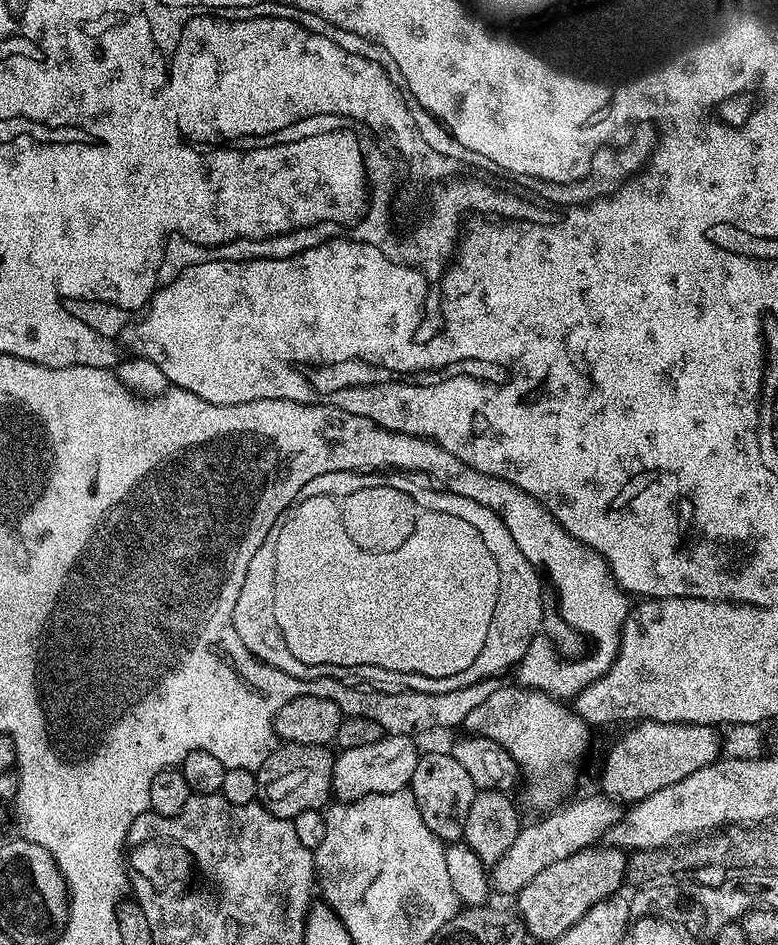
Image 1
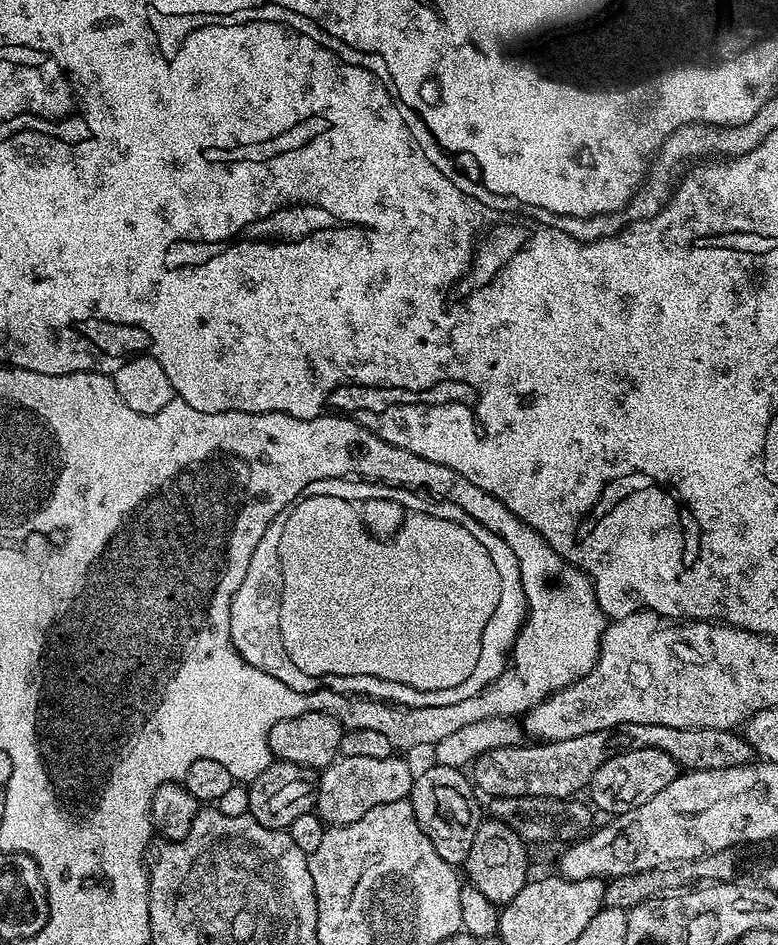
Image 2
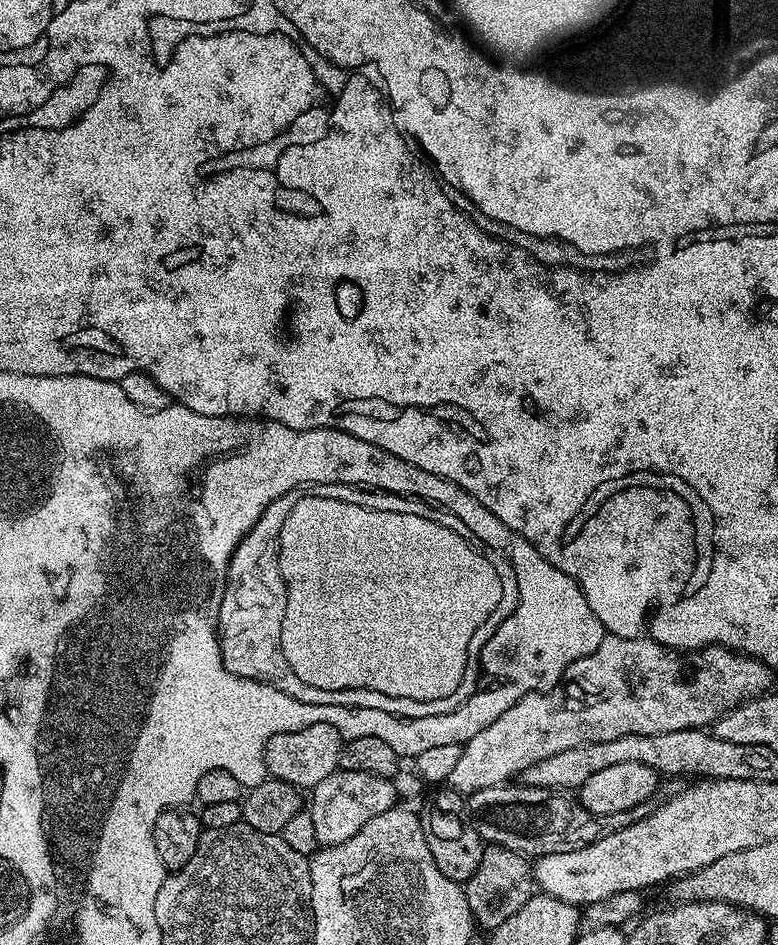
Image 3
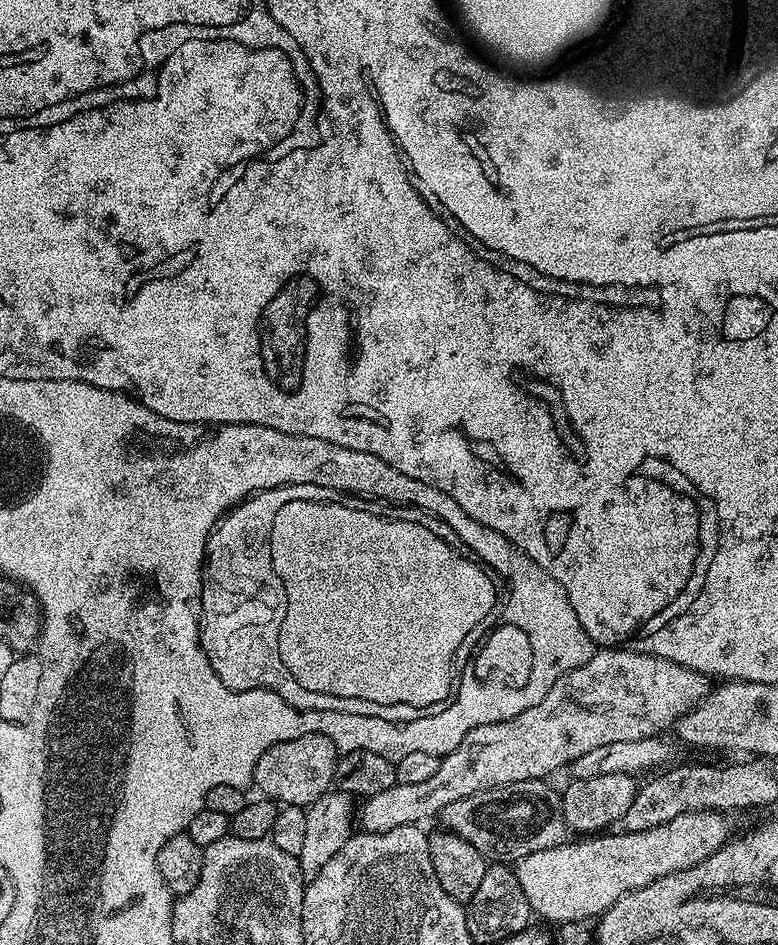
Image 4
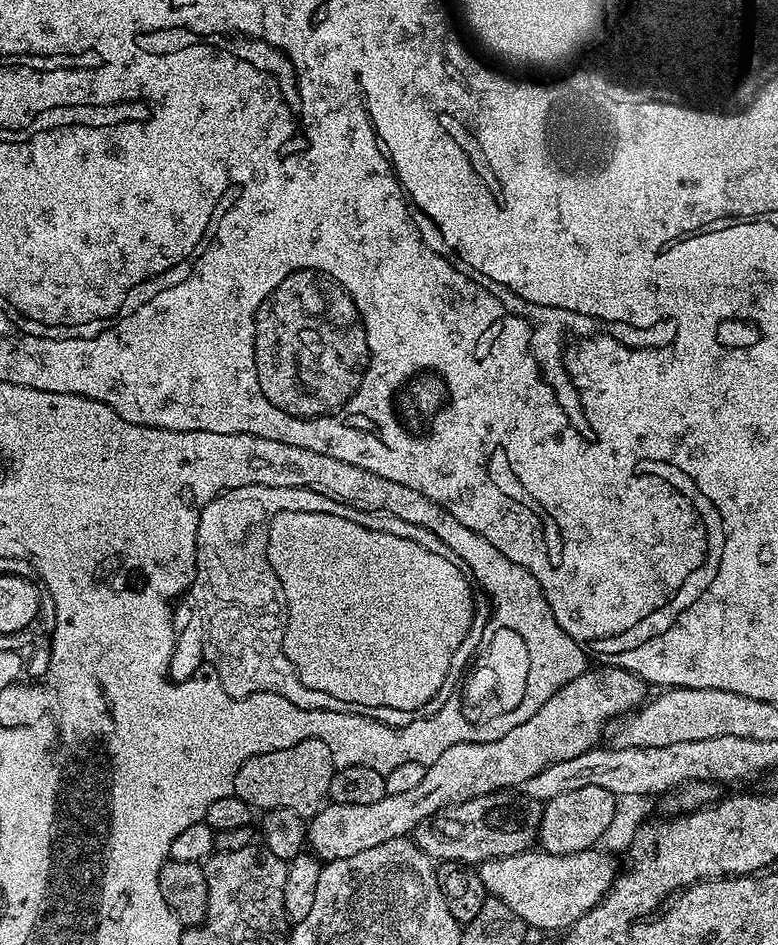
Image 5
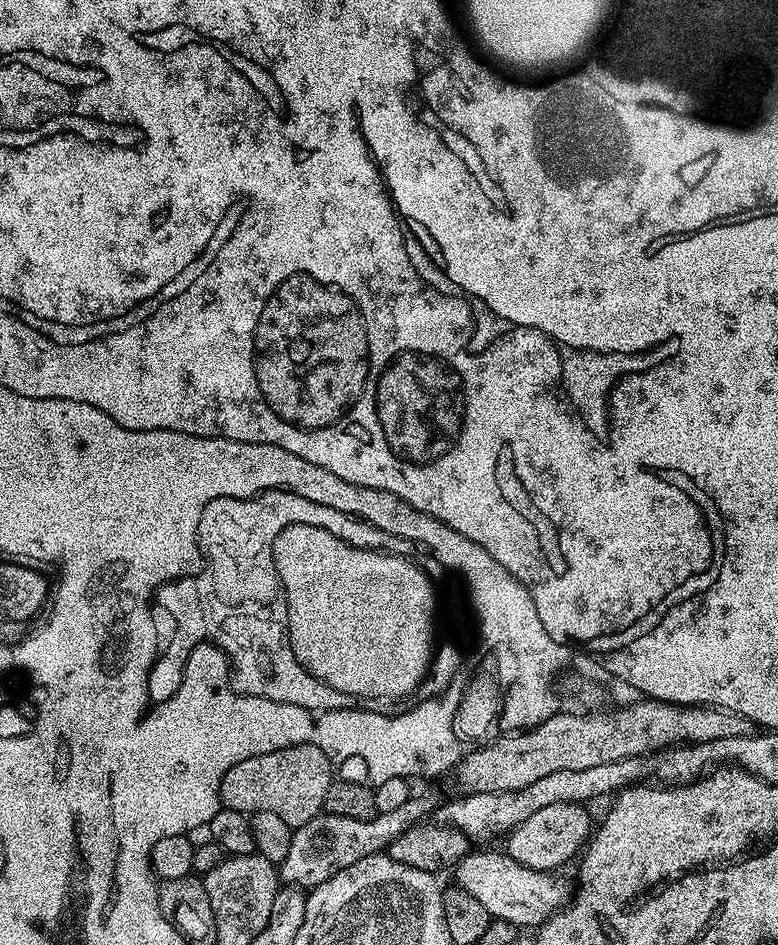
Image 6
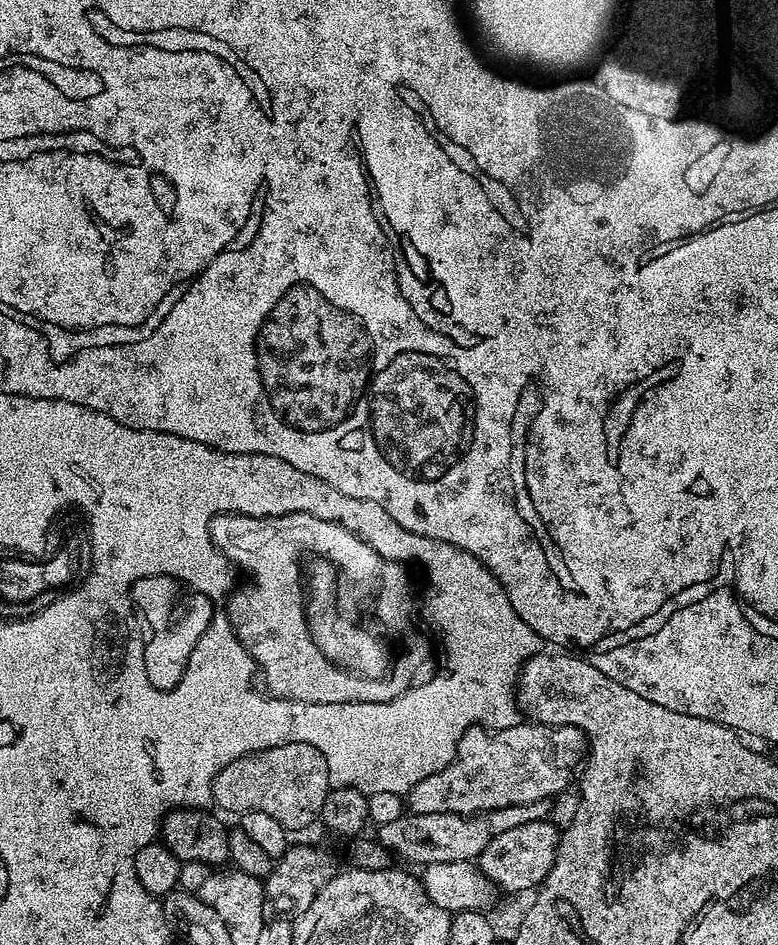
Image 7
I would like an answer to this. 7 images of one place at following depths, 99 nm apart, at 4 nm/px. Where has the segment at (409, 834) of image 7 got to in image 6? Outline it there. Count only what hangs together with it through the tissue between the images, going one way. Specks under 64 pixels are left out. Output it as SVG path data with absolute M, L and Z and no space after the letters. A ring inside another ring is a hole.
M631 756L625 760L606 762L602 766L590 766L586 770L560 770L558 774L546 774L531 786L513 792L469 792L457 795L457 800L435 809L435 823L446 828L456 828L469 841L492 840L495 836L507 834L518 827L526 818L538 814L546 806L558 806L558 802L584 804L599 796L611 797L624 788L633 787L645 779L649 761L642 756Z

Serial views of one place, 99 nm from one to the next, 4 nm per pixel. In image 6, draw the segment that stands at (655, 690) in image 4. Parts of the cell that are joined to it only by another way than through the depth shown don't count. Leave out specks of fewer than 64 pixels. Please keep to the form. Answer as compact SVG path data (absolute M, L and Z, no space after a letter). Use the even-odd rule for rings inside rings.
M413 795L398 810L377 812L369 820L362 818L346 818L342 814L324 812L312 816L310 822L299 825L290 838L290 851L284 861L278 865L280 879L285 885L311 890L326 882L326 878L334 878L338 870L346 870L346 866L354 866L354 862L362 862L362 858L379 856L408 828L415 828L425 819L424 816L433 811L426 797Z

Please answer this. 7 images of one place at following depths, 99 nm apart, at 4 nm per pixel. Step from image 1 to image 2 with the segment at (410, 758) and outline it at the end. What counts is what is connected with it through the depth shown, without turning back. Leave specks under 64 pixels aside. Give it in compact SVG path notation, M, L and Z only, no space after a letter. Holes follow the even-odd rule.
M393 754L386 758L340 756L331 761L318 776L314 805L316 815L328 826L349 824L358 822L358 818L362 818L366 810L374 810L374 806L409 799L412 794L414 768L400 756L403 755Z

